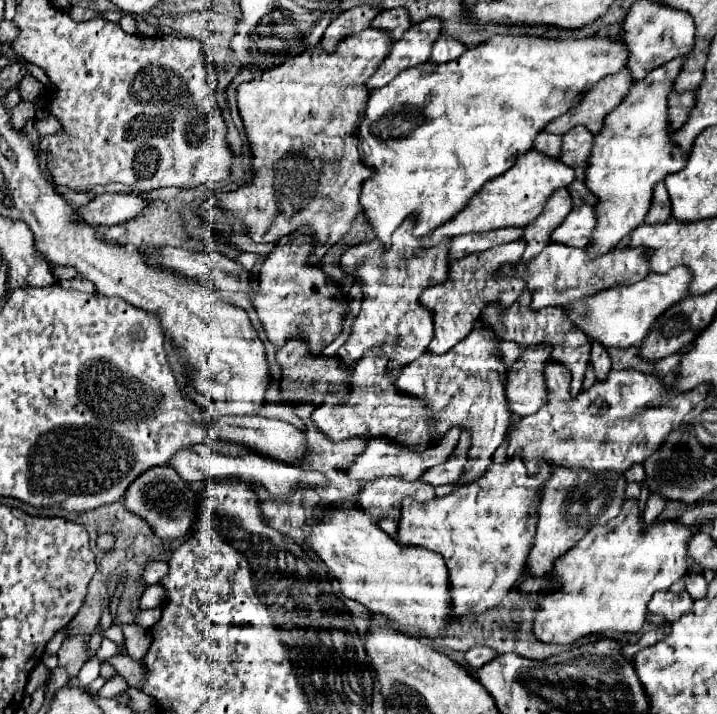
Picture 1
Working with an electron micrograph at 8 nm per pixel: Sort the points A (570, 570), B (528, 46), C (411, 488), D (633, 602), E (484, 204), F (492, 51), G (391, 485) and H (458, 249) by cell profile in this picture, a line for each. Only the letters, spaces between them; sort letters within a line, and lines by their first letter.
A D
B F
C G
E
H

